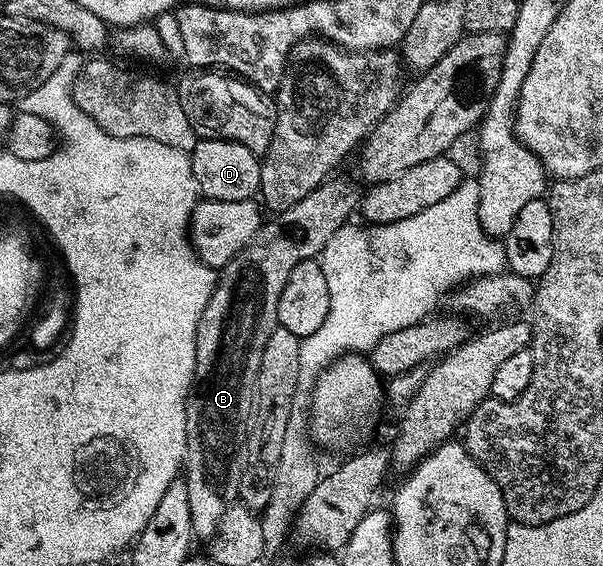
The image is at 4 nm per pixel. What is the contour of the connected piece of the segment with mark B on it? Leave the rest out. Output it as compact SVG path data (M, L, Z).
M336 176L328 177L327 181L322 182L317 189L309 192L309 196L305 196L305 200L297 200L297 204L293 204L293 208L288 210L278 211L277 216L272 220L264 221L262 228L257 232L257 236L250 242L242 252L233 260L229 260L227 266L222 267L221 273L218 275L215 291L209 296L209 304L205 304L205 312L201 312L201 320L197 324L197 340L195 341L195 380L191 384L191 392L187 395L187 423L185 424L185 432L187 433L187 456L185 459L185 481L189 488L189 512L191 513L191 532L196 539L204 538L210 540L214 538L216 532L219 531L219 526L223 523L225 512L233 505L239 497L239 485L241 484L241 464L243 463L243 449L245 448L245 440L247 432L251 425L253 417L253 407L255 405L255 385L257 384L257 376L261 368L261 352L265 352L265 343L269 341L269 332L273 332L276 326L279 325L279 317L277 316L277 304L281 300L281 291L285 289L285 280L289 280L289 272L293 272L293 268L297 268L297 264L301 264L310 258L318 259L323 253L325 244L329 244L329 240L333 236L333 232L337 232L337 228L348 225L352 221L351 213L354 215L359 208L359 200L361 197L361 186L358 181L350 182L347 178L335 178Z

